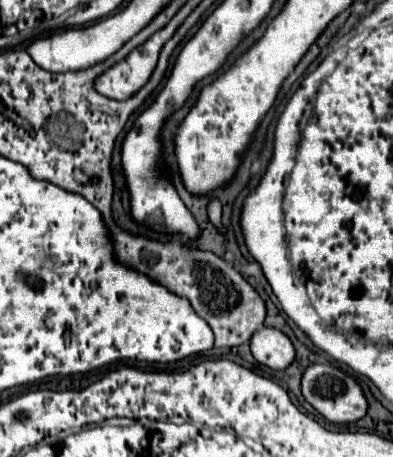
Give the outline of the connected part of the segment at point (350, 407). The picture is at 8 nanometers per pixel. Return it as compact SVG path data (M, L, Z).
M311 364L303 374L301 392L303 392L305 400L333 424L347 424L347 422L361 420L369 408L363 388L357 384L357 380L329 364Z

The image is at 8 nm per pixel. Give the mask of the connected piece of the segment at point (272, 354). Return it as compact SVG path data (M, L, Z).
M277 328L257 330L251 338L251 352L261 364L273 370L285 370L295 360L293 342Z

